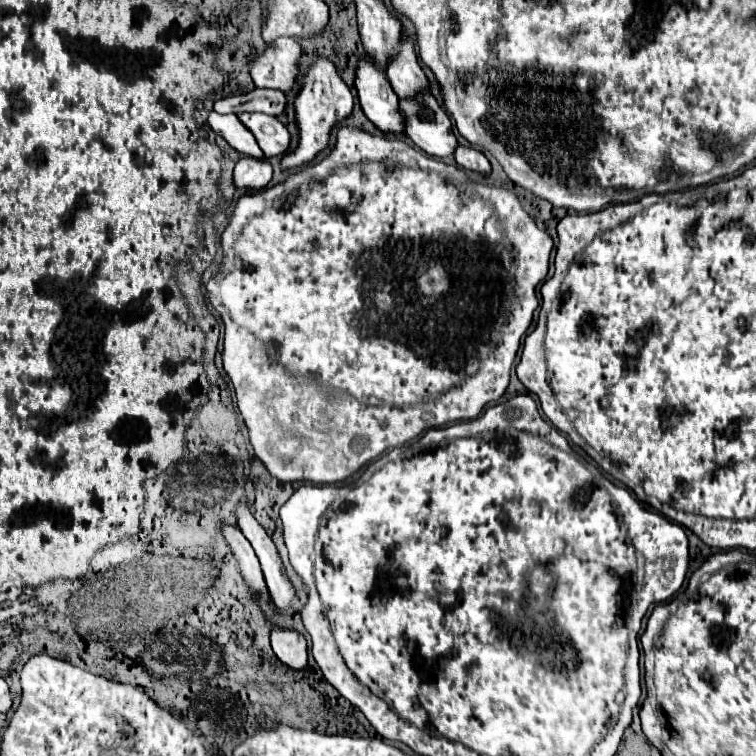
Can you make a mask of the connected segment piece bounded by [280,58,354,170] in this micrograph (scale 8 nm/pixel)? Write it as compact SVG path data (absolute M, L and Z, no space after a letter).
M316 58L316 62L310 66L308 74L304 76L302 90L296 98L296 122L300 128L300 144L290 156L282 158L282 162L280 162L282 170L292 170L292 168L312 162L328 146L330 130L336 124L340 124L344 118L348 118L352 114L352 108L354 108L352 92L344 84L344 80L338 76L334 64L326 58Z

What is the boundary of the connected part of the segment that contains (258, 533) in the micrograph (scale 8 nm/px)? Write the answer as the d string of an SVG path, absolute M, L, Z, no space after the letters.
M244 500L238 504L236 514L238 514L238 526L240 526L242 534L250 540L250 544L252 544L252 548L260 560L260 566L262 566L262 572L264 572L264 578L266 578L266 584L268 584L268 590L270 590L274 604L278 608L286 610L290 600L294 598L294 588L292 588L292 584L284 572L282 560L278 556L278 550L276 550L272 538L252 518Z

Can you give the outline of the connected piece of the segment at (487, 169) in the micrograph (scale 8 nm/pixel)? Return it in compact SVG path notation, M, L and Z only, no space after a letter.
M458 146L454 158L456 158L458 166L462 166L462 168L466 168L466 170L480 172L480 174L484 174L484 176L490 176L490 172L492 172L490 162L486 160L486 156L484 156L480 150L466 148L466 146Z

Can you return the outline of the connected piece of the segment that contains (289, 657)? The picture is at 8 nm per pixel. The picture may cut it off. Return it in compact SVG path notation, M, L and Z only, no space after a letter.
M278 628L278 630L272 630L270 640L272 640L272 650L280 658L280 662L284 662L286 666L290 666L294 670L306 668L306 664L308 664L306 638L300 632Z

